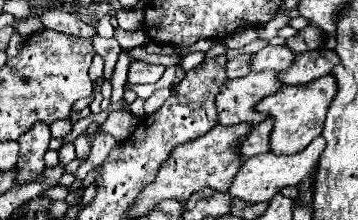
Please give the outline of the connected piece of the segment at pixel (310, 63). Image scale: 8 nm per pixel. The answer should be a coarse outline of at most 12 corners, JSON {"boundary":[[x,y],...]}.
{"boundary":[[308,51],[280,71],[282,85],[310,83],[338,63],[334,51]]}

